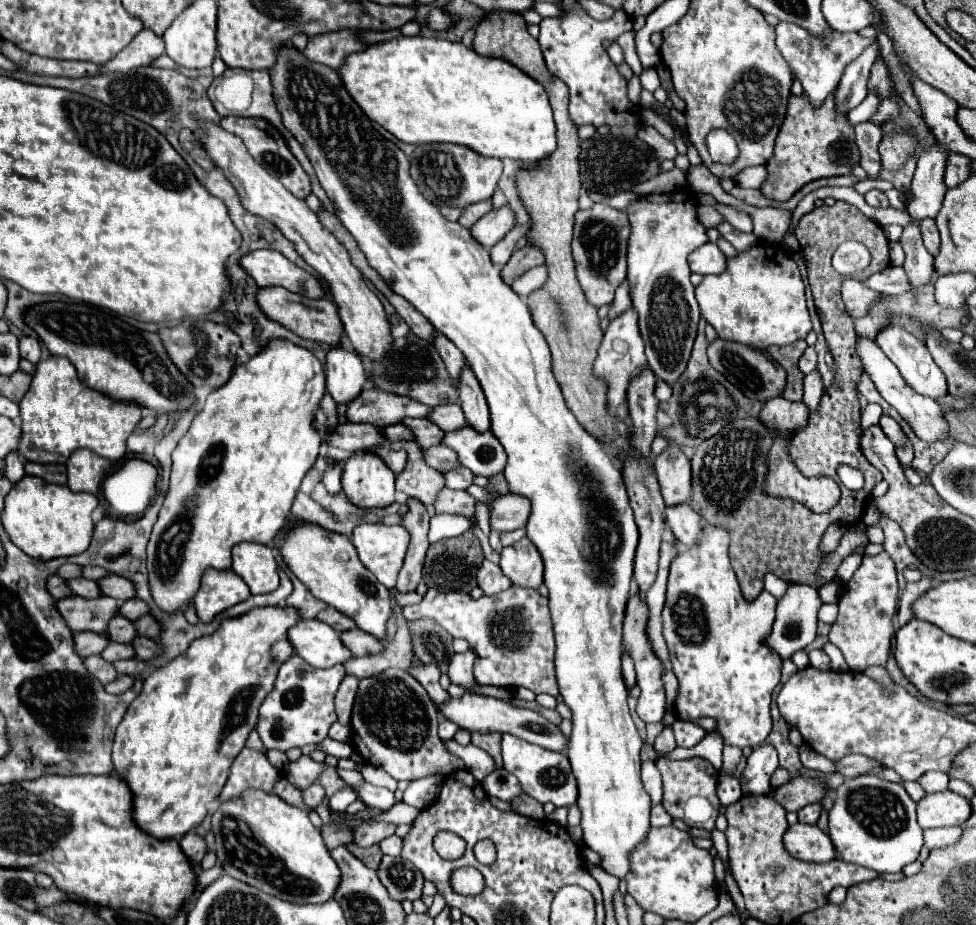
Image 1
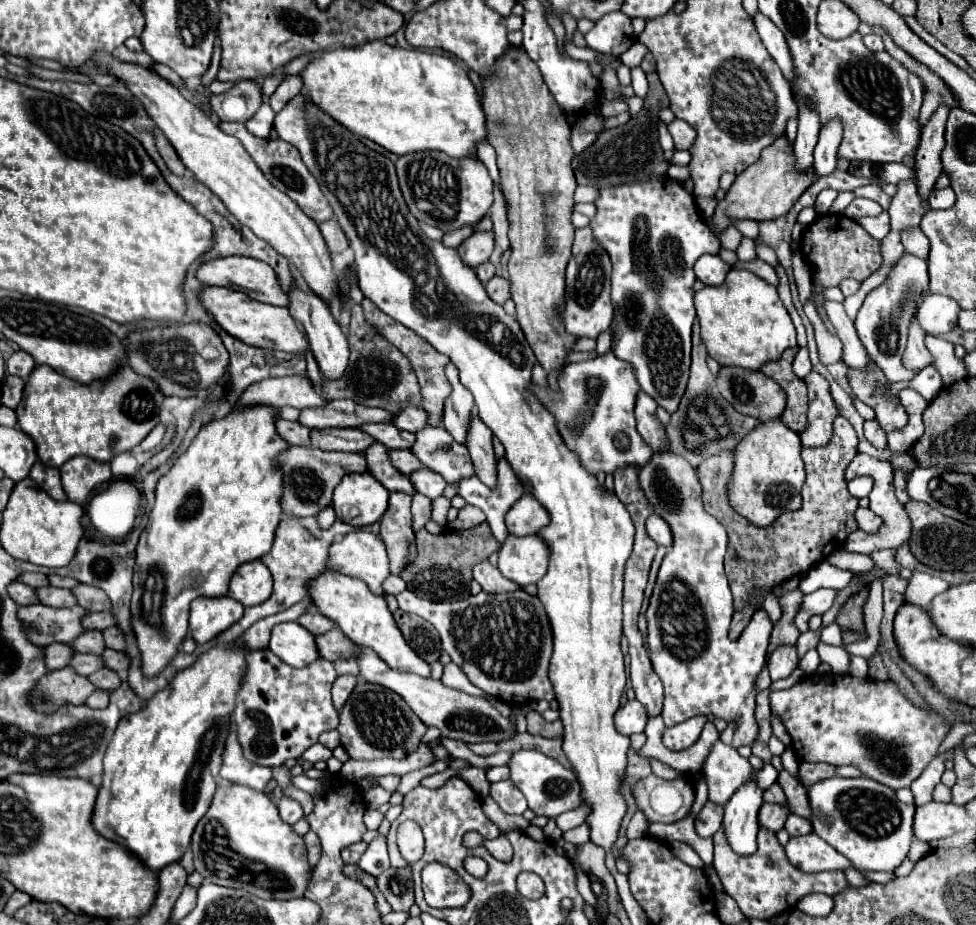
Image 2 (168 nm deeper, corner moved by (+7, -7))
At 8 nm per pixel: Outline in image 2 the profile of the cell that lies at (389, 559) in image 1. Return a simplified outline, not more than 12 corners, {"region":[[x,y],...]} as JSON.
{"region":[[368,531],[330,545],[326,569],[362,579],[382,595],[388,555]]}

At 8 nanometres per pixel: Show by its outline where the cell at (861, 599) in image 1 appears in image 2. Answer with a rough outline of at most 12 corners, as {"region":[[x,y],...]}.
{"region":[[818,643],[820,659],[834,673],[848,675],[850,655],[844,647]]}

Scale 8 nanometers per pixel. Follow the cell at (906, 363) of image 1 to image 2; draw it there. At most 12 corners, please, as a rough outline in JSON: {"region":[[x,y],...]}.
{"region":[[906,253],[866,295],[856,333],[888,381],[926,293],[926,261]]}

